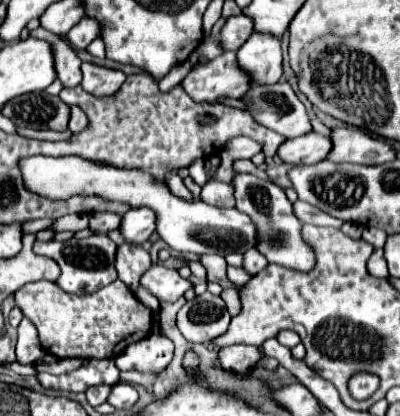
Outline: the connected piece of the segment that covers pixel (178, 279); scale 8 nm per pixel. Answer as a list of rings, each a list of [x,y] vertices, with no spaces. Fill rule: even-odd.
[[[153,263],[149,270],[143,273],[140,284],[161,301],[177,301],[187,289],[193,287],[191,281],[183,279],[175,269],[167,269],[157,263]]]

